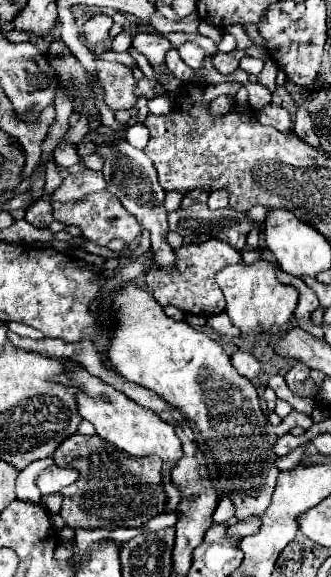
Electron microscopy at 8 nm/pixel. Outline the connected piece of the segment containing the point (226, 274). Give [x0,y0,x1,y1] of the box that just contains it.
[217,261,297,335]

